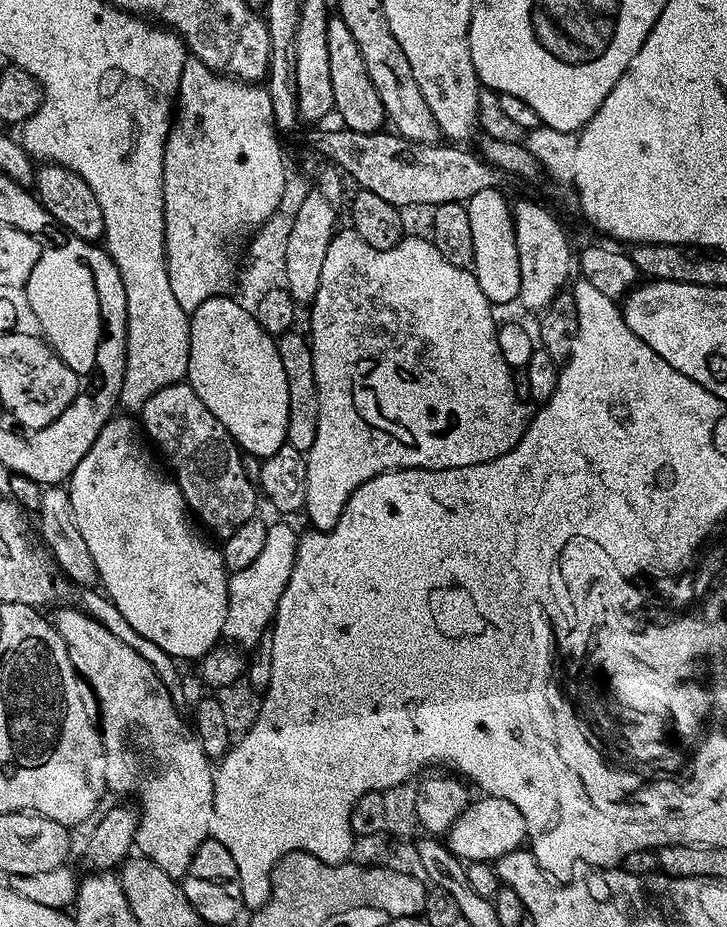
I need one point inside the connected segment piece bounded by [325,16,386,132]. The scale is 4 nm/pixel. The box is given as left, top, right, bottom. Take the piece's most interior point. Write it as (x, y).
(354, 98)

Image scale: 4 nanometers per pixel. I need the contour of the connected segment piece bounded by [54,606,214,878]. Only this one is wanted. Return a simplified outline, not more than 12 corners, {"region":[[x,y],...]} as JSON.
{"region":[[79,607],[56,633],[98,705],[137,849],[189,875],[214,768],[138,650]]}

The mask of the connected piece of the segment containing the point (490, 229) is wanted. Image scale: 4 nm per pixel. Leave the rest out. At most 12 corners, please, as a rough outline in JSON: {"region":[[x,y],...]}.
{"region":[[503,191],[466,203],[470,268],[489,304],[518,296],[516,240]]}

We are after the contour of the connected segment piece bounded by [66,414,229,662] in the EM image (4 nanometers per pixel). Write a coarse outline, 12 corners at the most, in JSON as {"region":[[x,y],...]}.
{"region":[[113,415],[67,481],[99,583],[168,656],[227,618],[192,529],[137,421]]}

